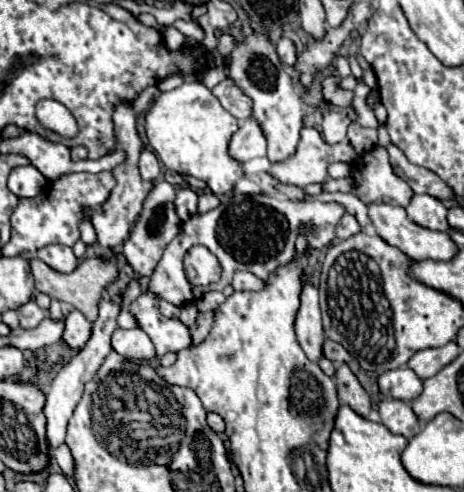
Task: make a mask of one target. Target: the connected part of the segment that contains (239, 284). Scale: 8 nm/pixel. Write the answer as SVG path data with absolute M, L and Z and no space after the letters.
M238 271L238 273L234 275L234 281L232 281L234 291L244 291L244 289L258 291L262 285L264 285L264 283L262 283L258 277L254 277L252 273L248 273L248 271Z

